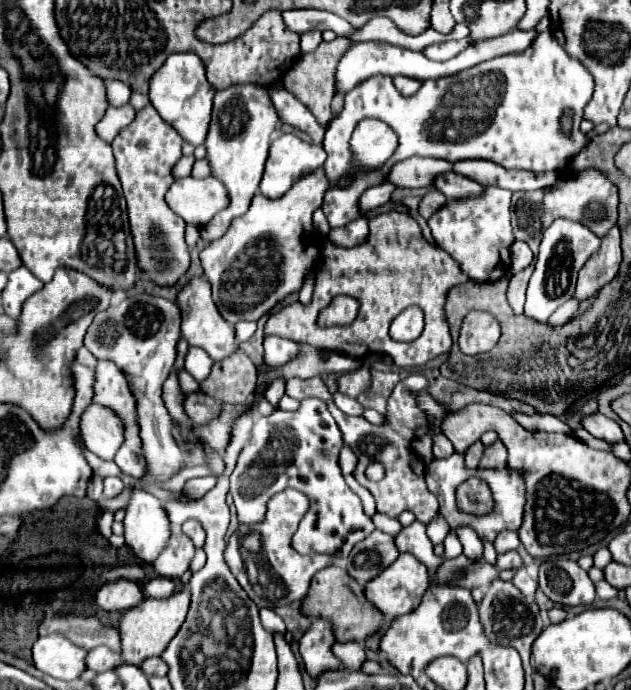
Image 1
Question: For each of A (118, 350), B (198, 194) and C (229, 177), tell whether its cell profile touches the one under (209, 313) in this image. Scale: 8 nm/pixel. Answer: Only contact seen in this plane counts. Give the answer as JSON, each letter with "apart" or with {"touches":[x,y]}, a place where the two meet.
{"A":{"touches":[180,317]},"B":"apart","C":"apart"}

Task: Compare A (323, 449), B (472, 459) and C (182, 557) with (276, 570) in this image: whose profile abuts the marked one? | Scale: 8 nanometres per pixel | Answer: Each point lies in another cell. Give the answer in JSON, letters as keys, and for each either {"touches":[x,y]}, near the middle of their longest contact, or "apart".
{"A":{"touches":[298,523]},"B":"apart","C":"apart"}

